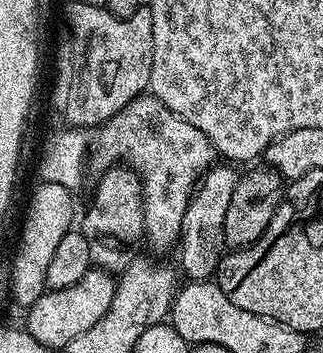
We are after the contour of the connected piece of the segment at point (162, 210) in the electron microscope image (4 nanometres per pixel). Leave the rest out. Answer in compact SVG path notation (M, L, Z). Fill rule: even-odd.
M152 93L136 97L99 127L95 153L102 168L114 166L115 160L132 166L141 177L145 209L145 239L153 247L169 247L181 237L183 213L187 213L193 188L202 175L214 166L215 152L211 141L195 125L183 121Z

